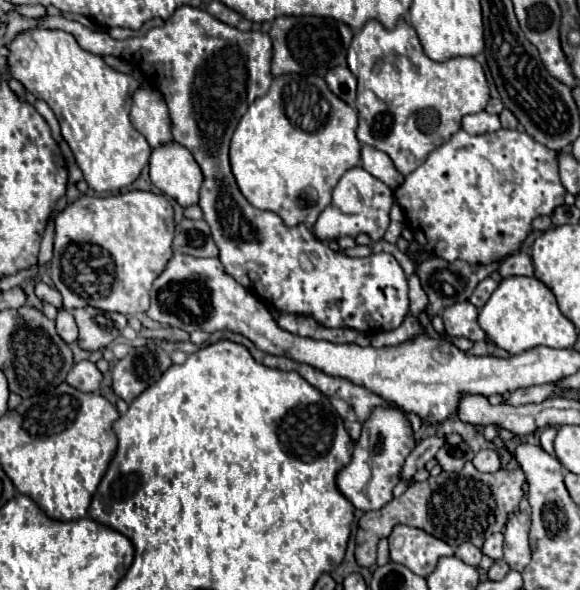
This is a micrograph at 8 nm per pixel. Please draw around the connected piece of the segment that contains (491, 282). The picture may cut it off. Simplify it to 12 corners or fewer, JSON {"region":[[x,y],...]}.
{"region":[[484,278],[470,302],[482,308],[498,288],[494,278]]}

